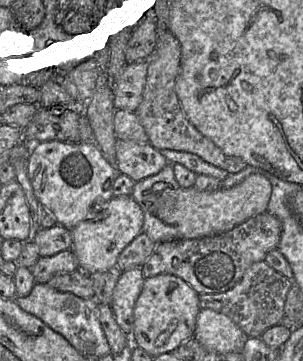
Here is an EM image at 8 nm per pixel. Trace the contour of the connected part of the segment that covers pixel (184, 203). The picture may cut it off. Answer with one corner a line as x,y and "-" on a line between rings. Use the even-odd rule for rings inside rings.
168,164
159,173
135,182
131,196
140,206
144,215
142,232
158,244
174,240
211,237
230,231
251,217
266,212
271,191
270,181
262,174
252,174
230,189
220,188
214,192
202,192
194,187
185,189
180,187
176,181
172,164

